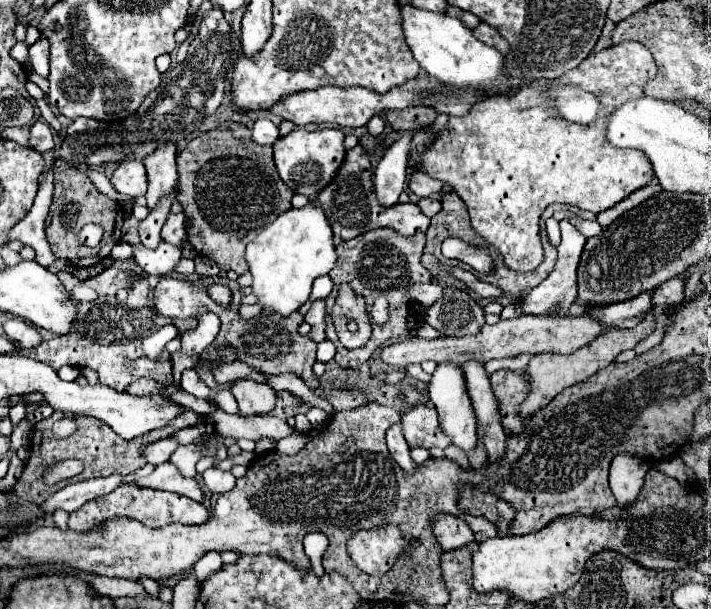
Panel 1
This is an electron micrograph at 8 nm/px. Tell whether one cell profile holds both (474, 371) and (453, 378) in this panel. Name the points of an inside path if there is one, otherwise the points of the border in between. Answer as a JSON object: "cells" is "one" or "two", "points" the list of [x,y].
{"cells":"two","points":[[460,365],[466,382],[466,395],[469,395],[469,400],[471,406],[473,406],[473,410],[477,419],[476,435],[478,435],[479,438]]}

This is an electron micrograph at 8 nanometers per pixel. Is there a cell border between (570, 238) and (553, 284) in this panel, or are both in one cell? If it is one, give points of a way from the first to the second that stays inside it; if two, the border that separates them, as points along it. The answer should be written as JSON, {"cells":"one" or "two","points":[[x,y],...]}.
{"cells":"one","points":[[573,260]]}

